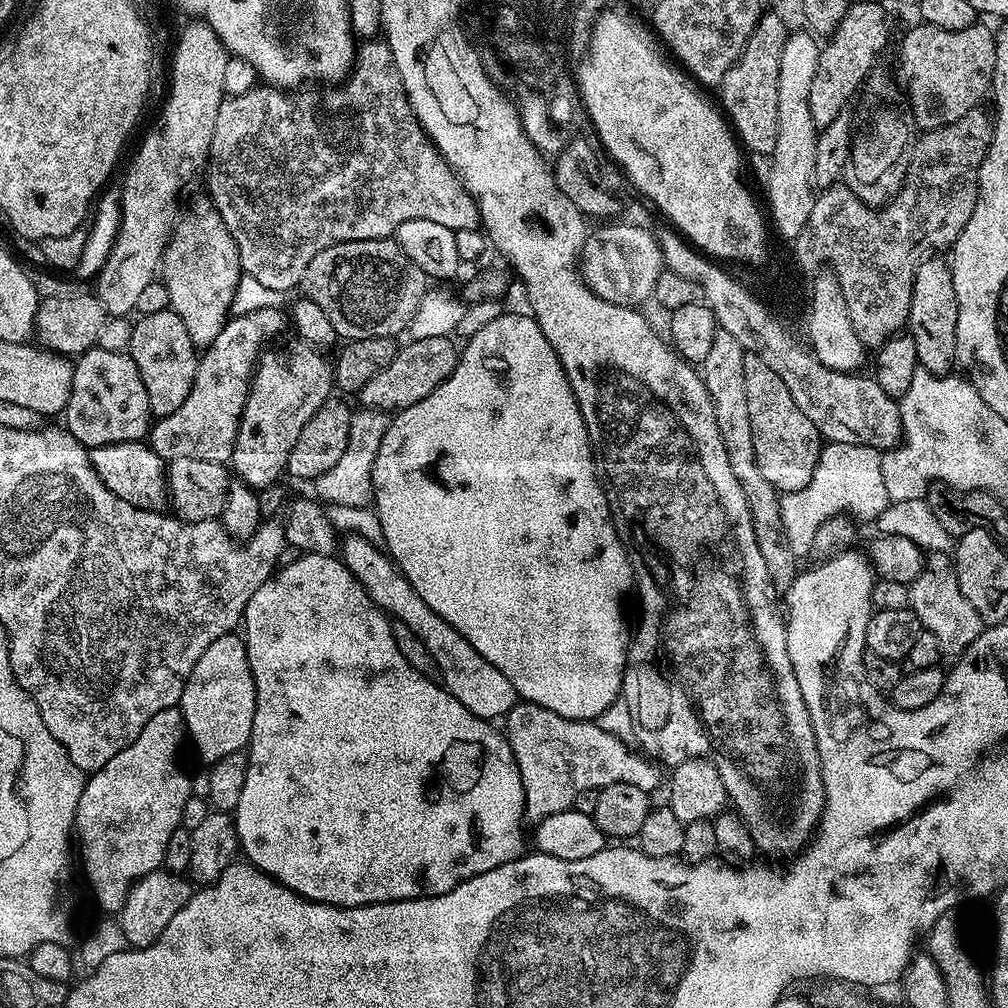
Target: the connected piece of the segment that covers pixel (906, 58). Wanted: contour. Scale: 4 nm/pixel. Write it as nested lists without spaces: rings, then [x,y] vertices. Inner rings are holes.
[[[920,22],[917,23],[917,28],[912,28],[904,36],[904,41],[900,44],[900,80],[904,83],[904,92],[908,95],[910,105],[910,111],[914,117],[917,125],[921,124],[921,129],[927,130],[929,128],[941,128],[946,126],[950,122],[958,122],[958,118],[962,118],[971,108],[977,107],[981,103],[980,99],[983,96],[989,95],[992,87],[992,75],[994,74],[994,58],[996,57],[996,37],[993,29],[987,28],[983,22],[977,22],[966,26],[966,30],[938,30],[938,26],[930,26],[929,24]]]

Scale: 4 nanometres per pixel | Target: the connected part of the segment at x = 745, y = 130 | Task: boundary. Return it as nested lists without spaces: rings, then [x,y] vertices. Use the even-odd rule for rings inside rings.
[[[765,11],[761,15],[754,34],[748,36],[742,54],[732,63],[730,70],[726,70],[722,82],[718,85],[719,107],[729,125],[734,129],[739,143],[747,151],[749,148],[750,151],[757,152],[764,158],[771,157],[774,146],[778,142],[778,66],[782,66],[782,46],[786,46],[789,31],[789,25],[784,25],[784,20],[778,13]]]

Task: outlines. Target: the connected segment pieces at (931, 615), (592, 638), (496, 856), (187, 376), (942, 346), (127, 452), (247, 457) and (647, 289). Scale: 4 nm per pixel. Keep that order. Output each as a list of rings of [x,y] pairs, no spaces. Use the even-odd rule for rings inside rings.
[[[947,552],[931,553],[925,559],[924,569],[909,587],[908,603],[918,618],[921,629],[938,638],[938,646],[945,657],[959,657],[961,652],[965,652],[980,637],[986,627],[984,619],[974,610],[974,606],[966,602],[966,594],[962,594],[958,586],[953,557]]]
[[[505,311],[468,338],[464,346],[456,361],[456,369],[442,386],[426,394],[422,402],[400,409],[388,421],[372,471],[372,498],[374,511],[381,520],[383,547],[410,586],[414,586],[418,598],[422,598],[434,614],[450,622],[450,626],[454,626],[454,630],[458,630],[458,634],[466,638],[466,642],[470,642],[470,646],[474,646],[490,666],[502,670],[521,701],[554,710],[554,714],[567,720],[595,721],[622,692],[630,628],[624,625],[620,599],[628,587],[633,587],[634,577],[628,549],[616,532],[606,494],[600,489],[582,410],[574,398],[574,390],[558,354],[554,354],[550,342],[546,342],[546,334],[542,334],[538,322],[530,314],[524,313],[523,316],[520,312]]]
[[[313,552],[301,554],[298,562],[290,562],[273,572],[266,583],[258,586],[258,590],[254,590],[254,598],[250,598],[250,602],[244,611],[242,639],[248,651],[248,661],[254,678],[254,686],[256,687],[256,709],[254,710],[252,739],[246,749],[248,754],[246,782],[242,785],[242,798],[238,798],[238,806],[234,813],[236,833],[240,839],[240,848],[243,855],[244,852],[248,855],[245,856],[247,863],[260,868],[267,876],[274,877],[278,883],[285,884],[290,890],[294,890],[299,896],[304,897],[305,900],[312,900],[316,904],[333,904],[339,908],[357,908],[358,906],[381,904],[391,900],[418,900],[422,896],[441,896],[450,890],[454,890],[454,886],[458,886],[478,874],[486,874],[486,870],[494,870],[498,866],[516,859],[522,852],[522,848],[520,848],[520,823],[525,823],[526,820],[524,815],[524,787],[522,786],[522,778],[512,748],[508,745],[507,736],[499,727],[491,728],[480,717],[483,715],[466,710],[466,706],[462,706],[462,702],[458,702],[458,698],[450,695],[447,688],[430,682],[425,676],[418,674],[418,670],[414,670],[414,666],[410,666],[410,662],[406,662],[406,658],[402,658],[402,650],[398,650],[398,642],[394,642],[392,626],[393,621],[381,609],[376,607],[374,601],[368,597],[368,591],[357,582],[354,574],[350,574],[350,570],[344,565],[343,560],[336,556],[323,556]]]
[[[171,310],[140,316],[133,323],[132,337],[126,351],[134,366],[138,366],[138,374],[150,398],[153,417],[174,414],[174,410],[186,402],[186,394],[190,394],[198,363],[196,343],[190,338],[182,318],[178,318],[178,314]]]
[[[936,254],[929,255],[921,260],[912,279],[912,293],[910,294],[910,310],[906,332],[914,338],[914,350],[916,362],[935,376],[946,376],[953,371],[956,364],[956,335],[958,334],[958,298],[954,294],[954,282],[952,281],[952,269],[947,259],[939,260]]]
[[[131,440],[125,444],[107,444],[91,449],[90,455],[94,470],[98,478],[102,478],[106,490],[118,494],[122,502],[130,502],[130,506],[151,512],[164,512],[169,507],[166,462],[147,443]]]
[[[292,338],[289,344],[284,344],[281,348],[272,347],[276,346],[265,347],[260,353],[260,359],[256,361],[230,461],[230,468],[235,477],[248,488],[257,490],[281,483],[285,479],[290,462],[290,450],[294,450],[298,434],[302,434],[306,422],[310,422],[310,418],[318,414],[320,407],[334,396],[334,364],[331,359],[327,360],[324,357],[327,355],[321,349],[299,338]]]
[[[608,222],[605,228],[600,228],[591,233],[588,239],[584,241],[584,250],[580,253],[580,259],[578,261],[578,271],[581,276],[583,276],[584,280],[590,286],[590,290],[594,294],[598,294],[598,298],[606,298],[606,302],[610,302],[611,304],[621,304],[624,308],[636,308],[640,306],[640,303],[643,300],[651,301],[653,299],[652,291],[654,290],[654,286],[658,282],[658,278],[660,277],[661,272],[665,271],[664,267],[664,255],[662,254],[662,250],[660,249],[660,241],[657,239],[655,235],[651,236],[650,233],[647,232],[644,228],[639,228],[636,224],[612,224],[616,222]]]

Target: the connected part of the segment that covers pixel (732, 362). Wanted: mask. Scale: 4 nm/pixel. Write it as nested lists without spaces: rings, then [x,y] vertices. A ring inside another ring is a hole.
[[[717,334],[710,346],[709,357],[703,362],[702,375],[711,396],[715,420],[718,422],[719,433],[722,434],[723,445],[726,446],[727,457],[730,458],[730,468],[738,478],[751,508],[755,538],[766,561],[769,581],[777,591],[784,592],[798,574],[797,559],[783,538],[780,494],[776,488],[770,486],[770,482],[767,482],[757,466],[746,395],[745,355],[744,348],[734,338]]]

